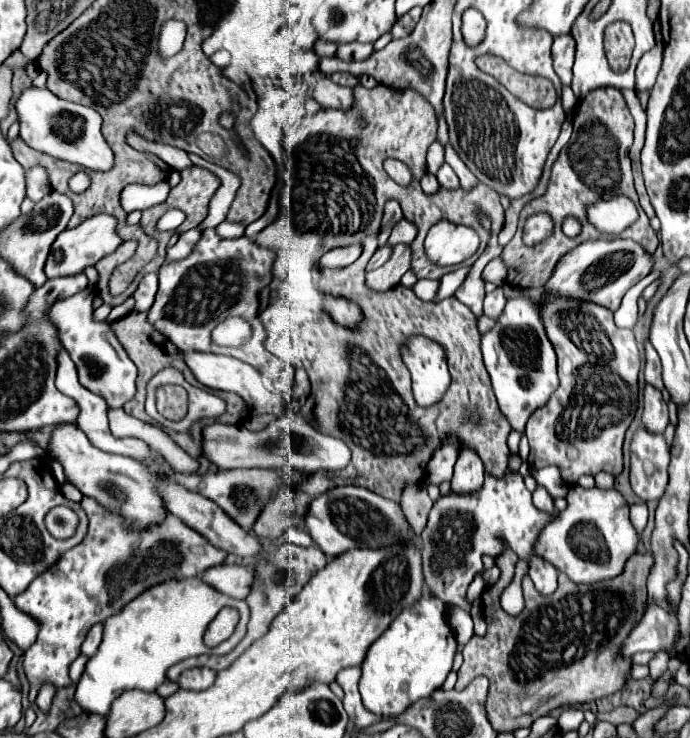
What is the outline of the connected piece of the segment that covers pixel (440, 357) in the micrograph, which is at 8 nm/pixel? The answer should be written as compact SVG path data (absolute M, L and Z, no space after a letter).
M413 336L403 348L403 360L411 370L415 402L421 408L437 404L451 382L444 349L429 338Z

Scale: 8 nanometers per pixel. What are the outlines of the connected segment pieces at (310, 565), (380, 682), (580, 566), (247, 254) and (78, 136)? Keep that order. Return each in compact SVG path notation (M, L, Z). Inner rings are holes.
M283 544L269 560L265 560L265 572L261 572L261 574L255 578L255 582L253 582L253 586L251 586L251 592L249 592L249 596L247 596L247 604L249 604L249 608L251 608L251 620L249 620L249 632L247 632L245 640L241 640L241 642L237 644L237 648L231 650L231 652L225 654L225 656L209 656L207 660L177 662L175 666L169 668L167 678L177 680L183 670L195 668L195 666L199 666L199 668L207 666L207 668L217 670L217 672L229 668L231 662L239 658L239 654L243 654L257 638L261 638L261 636L269 630L273 618L285 608L285 604L287 604L293 596L297 596L297 594L303 590L303 586L311 580L311 576L315 576L325 564L327 564L325 554L323 554L319 548L315 548L315 546L313 546L313 548L301 548L301 546L295 546L295 544Z
M423 594L415 606L403 610L393 620L393 626L373 642L361 664L363 676L359 682L359 692L367 710L381 716L401 714L415 700L427 698L445 682L457 648L457 640L445 616L447 612L447 604L435 594Z
M571 486L567 494L567 510L547 524L535 544L535 552L551 562L559 572L577 584L593 584L621 574L625 562L637 552L641 538L629 522L629 508L615 488L585 490Z
M207 228L191 256L161 266L159 292L151 310L147 312L147 320L155 330L165 334L181 352L221 352L239 358L261 372L267 390L283 394L293 386L293 366L269 358L269 354L261 348L259 340L263 338L263 324L259 322L259 292L273 278L273 262L275 252L257 246L247 236L225 240L217 236L215 228ZM229 316L243 316L253 326L253 342L249 346L251 350L247 348L243 352L233 348L219 348L211 340L211 330ZM253 344L257 344L255 358L249 354L253 352Z
M25 88L15 102L15 110L19 114L21 132L19 136L39 152L47 152L55 158L63 158L67 162L75 162L89 170L109 170L113 166L113 152L105 144L101 136L101 116L95 116L95 110L89 106L73 104L57 98L49 88ZM87 108L87 114L85 114ZM85 116L93 116L91 132L87 132L85 140Z

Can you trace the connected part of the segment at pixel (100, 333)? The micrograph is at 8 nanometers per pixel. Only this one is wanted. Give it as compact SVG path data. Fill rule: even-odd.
M85 288L73 298L55 302L49 310L49 316L53 324L59 328L59 338L77 366L79 382L93 394L101 396L109 404L109 408L123 408L123 404L135 396L137 366L127 356L125 348L113 334L113 328L109 326L109 322L93 320L93 306L91 306L93 298L95 298L95 290Z

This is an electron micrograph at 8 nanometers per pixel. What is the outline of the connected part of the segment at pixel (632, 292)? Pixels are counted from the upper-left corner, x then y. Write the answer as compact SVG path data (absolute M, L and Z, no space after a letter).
M653 270L647 278L643 278L633 288L627 290L627 294L623 296L623 302L621 302L619 310L615 310L615 322L617 322L617 326L621 326L621 328L633 328L637 324L637 302L641 298L643 290L647 288L647 284L651 284L657 276L661 276L661 270Z

